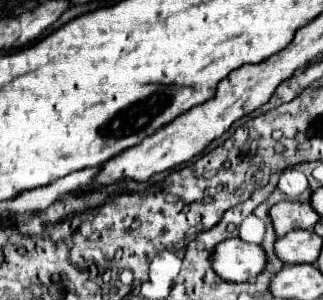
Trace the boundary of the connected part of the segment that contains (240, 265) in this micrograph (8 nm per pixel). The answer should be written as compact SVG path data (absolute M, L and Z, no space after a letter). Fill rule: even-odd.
M239 237L225 239L213 251L213 269L225 281L255 281L265 265L265 249L259 243L247 243Z

